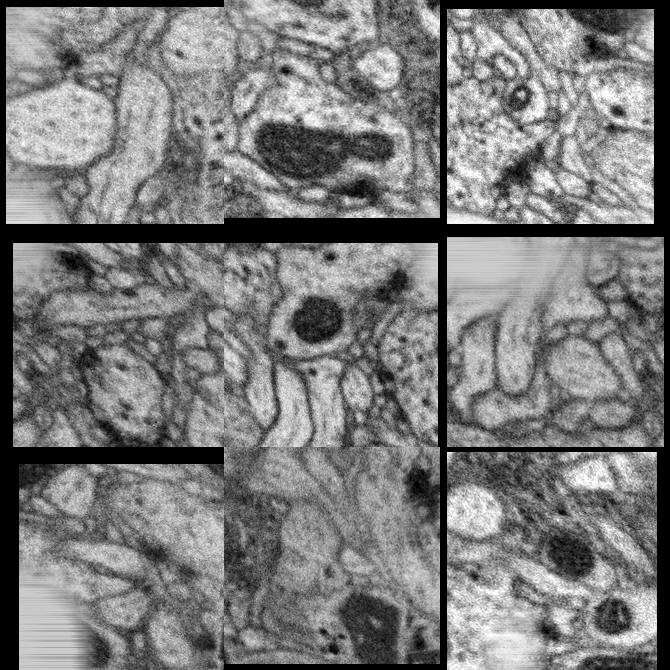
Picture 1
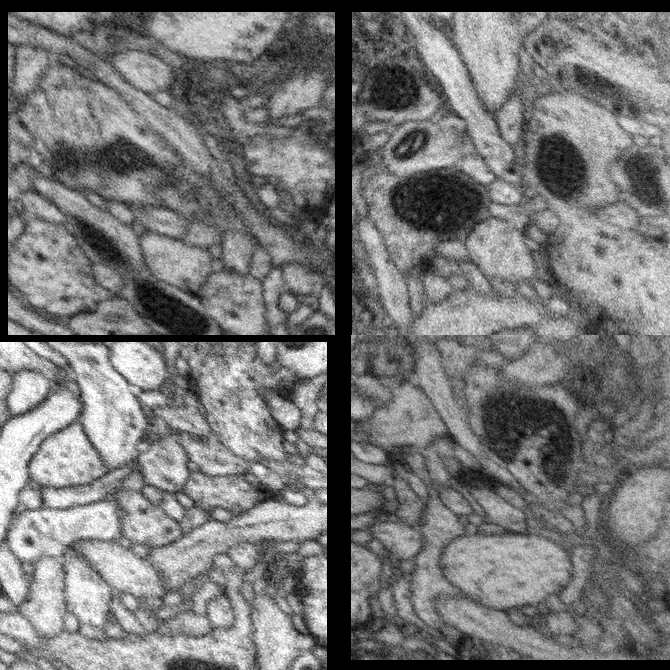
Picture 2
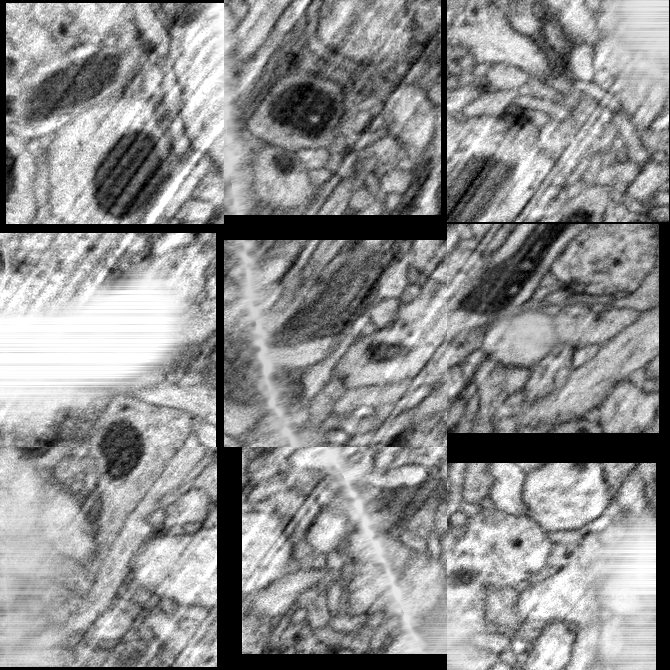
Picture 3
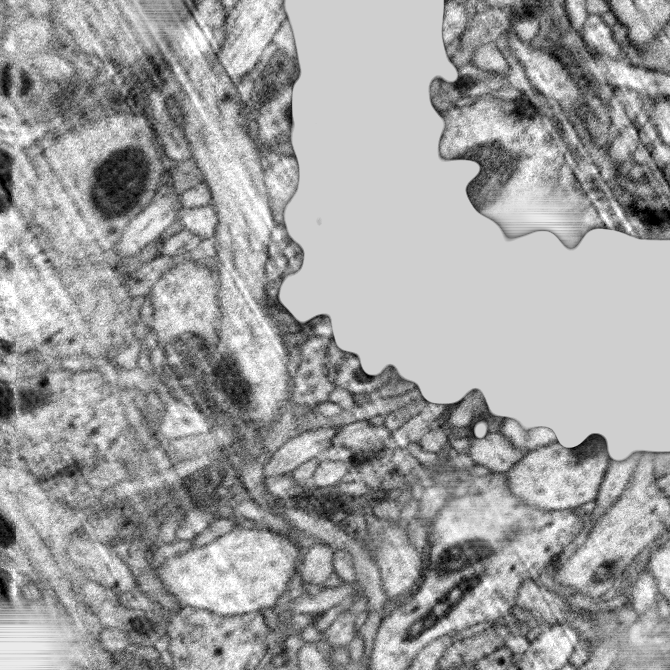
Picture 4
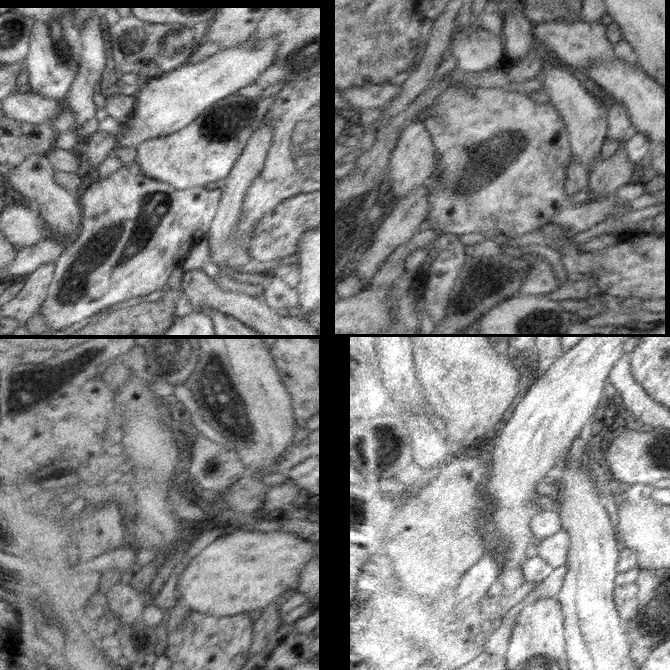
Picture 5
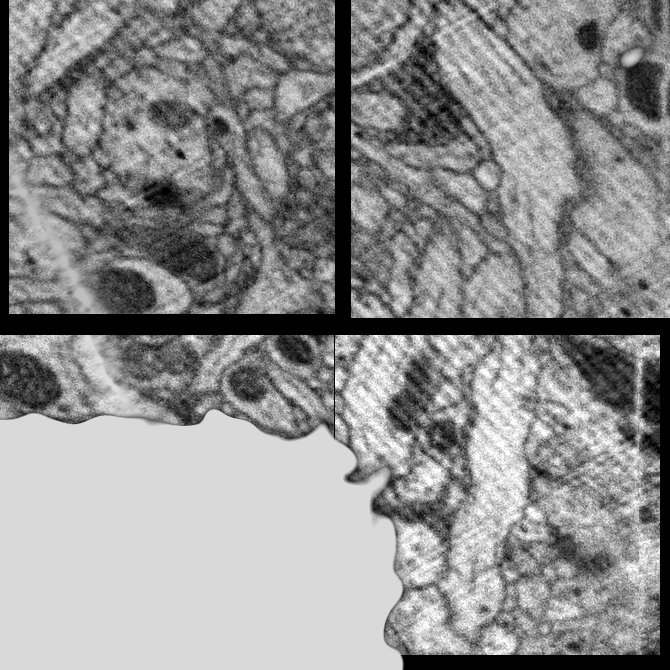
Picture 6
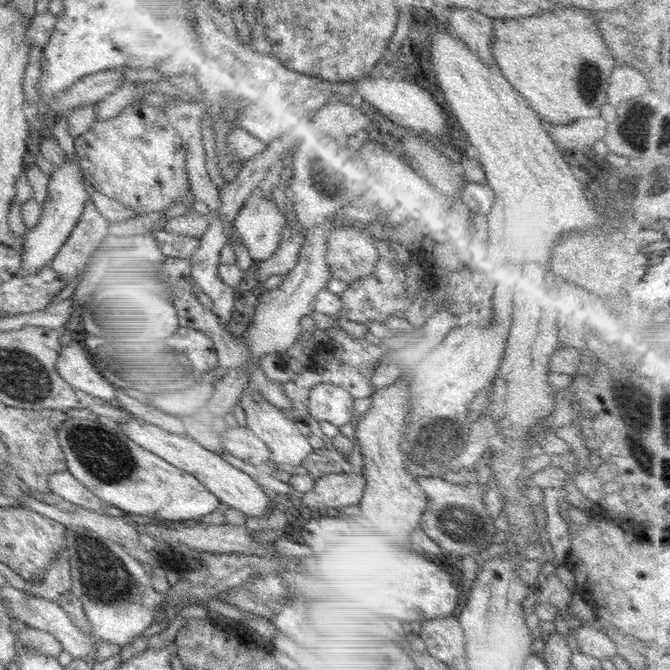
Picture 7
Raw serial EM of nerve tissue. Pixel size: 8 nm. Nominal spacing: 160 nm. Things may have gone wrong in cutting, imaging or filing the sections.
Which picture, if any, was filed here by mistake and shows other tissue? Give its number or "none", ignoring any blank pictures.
none

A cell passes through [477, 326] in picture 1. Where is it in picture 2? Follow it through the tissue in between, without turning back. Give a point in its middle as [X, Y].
[44, 608]

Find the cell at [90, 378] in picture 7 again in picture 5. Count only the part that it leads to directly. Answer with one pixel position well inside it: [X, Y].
[237, 20]

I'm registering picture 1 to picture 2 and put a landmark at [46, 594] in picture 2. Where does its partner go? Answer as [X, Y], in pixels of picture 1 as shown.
[476, 396]

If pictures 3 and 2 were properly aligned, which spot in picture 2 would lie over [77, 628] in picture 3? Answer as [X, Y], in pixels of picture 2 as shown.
[611, 632]

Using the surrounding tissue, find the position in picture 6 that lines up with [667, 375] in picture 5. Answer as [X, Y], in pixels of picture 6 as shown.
[357, 16]

